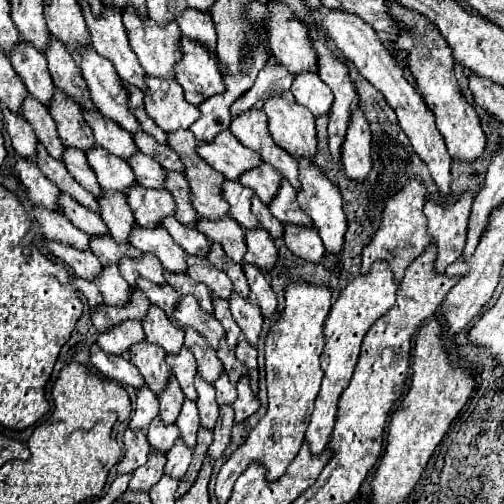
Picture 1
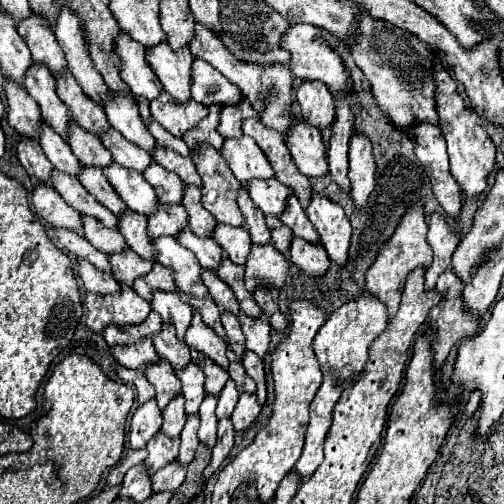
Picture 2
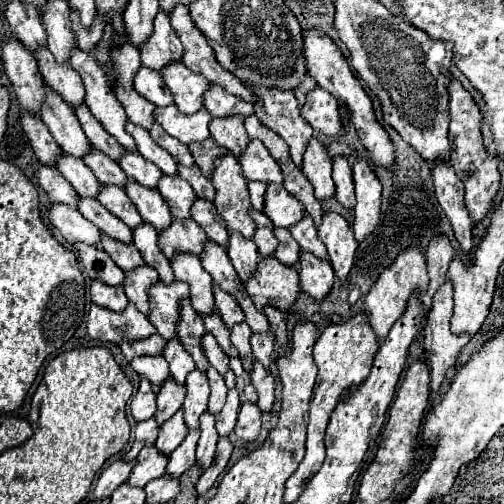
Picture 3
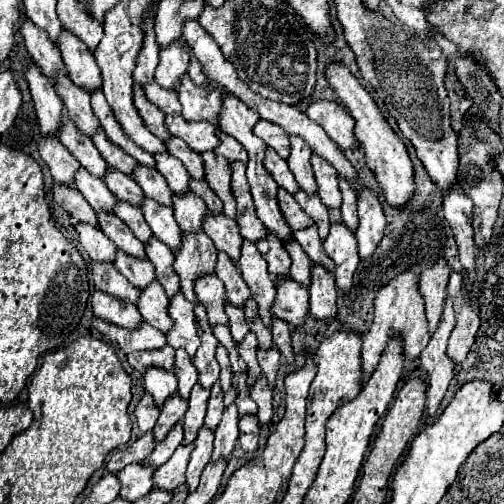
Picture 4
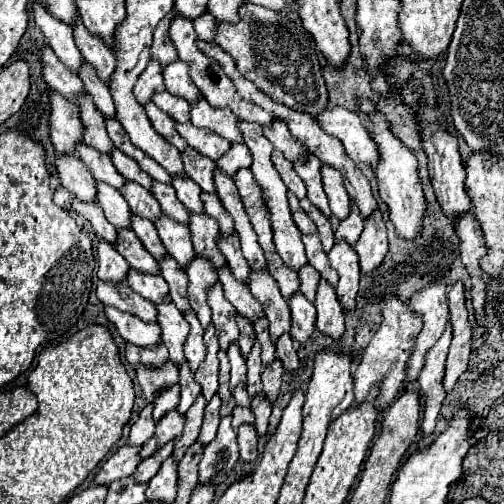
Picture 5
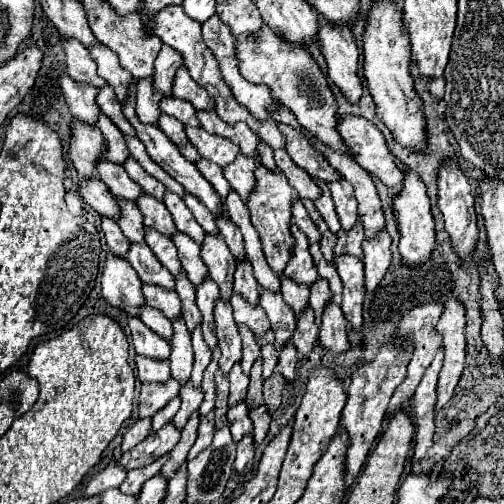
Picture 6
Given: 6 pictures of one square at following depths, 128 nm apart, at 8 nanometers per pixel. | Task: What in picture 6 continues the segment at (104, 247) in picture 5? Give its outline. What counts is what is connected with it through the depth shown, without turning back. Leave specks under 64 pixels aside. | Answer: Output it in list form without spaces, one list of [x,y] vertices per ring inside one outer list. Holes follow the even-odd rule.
[[[108,254],[106,266],[102,272],[102,296],[122,312],[132,318],[138,318],[142,306],[146,304],[142,294],[142,280],[136,270],[114,254]]]

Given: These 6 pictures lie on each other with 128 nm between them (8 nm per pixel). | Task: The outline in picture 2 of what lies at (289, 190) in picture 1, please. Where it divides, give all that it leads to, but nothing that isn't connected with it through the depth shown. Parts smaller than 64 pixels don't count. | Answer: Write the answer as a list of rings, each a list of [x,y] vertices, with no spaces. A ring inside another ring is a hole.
[[[290,194],[288,200],[288,208],[284,210],[284,214],[280,216],[280,220],[294,232],[294,236],[310,242],[310,244],[318,244],[318,232],[312,226],[312,222],[308,220],[308,216],[304,214],[304,208],[300,206],[300,202],[296,200],[294,194]]]

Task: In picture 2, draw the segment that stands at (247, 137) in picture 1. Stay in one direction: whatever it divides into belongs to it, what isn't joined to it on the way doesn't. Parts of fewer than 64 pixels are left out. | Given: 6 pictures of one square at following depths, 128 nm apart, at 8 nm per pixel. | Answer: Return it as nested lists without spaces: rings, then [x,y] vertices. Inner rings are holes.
[[[258,118],[244,120],[242,130],[244,130],[244,134],[248,134],[256,140],[256,144],[262,148],[262,152],[270,160],[270,164],[276,172],[276,178],[282,184],[286,184],[288,188],[292,188],[292,192],[296,194],[300,204],[306,208],[306,204],[310,204],[310,200],[312,200],[312,186],[306,184],[306,178],[298,172],[298,168],[288,152],[288,146],[284,142],[284,136],[280,136],[278,132],[272,132],[270,128],[264,128],[264,124],[260,124]]]

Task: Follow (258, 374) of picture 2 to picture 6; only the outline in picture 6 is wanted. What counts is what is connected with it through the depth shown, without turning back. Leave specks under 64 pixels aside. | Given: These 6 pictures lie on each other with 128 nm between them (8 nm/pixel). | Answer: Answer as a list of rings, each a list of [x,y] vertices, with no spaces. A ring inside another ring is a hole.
[[[262,404],[262,406],[254,408],[254,410],[250,410],[250,418],[252,418],[252,422],[254,422],[254,444],[258,446],[258,444],[266,438],[266,434],[268,434],[270,414],[268,414],[268,410],[266,410],[264,404]]]

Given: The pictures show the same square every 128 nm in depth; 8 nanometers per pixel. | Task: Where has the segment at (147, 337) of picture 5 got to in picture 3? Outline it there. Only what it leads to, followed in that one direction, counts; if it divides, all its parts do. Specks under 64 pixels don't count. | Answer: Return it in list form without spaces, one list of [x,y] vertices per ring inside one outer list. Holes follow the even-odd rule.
[[[100,280],[92,282],[90,296],[92,296],[92,302],[94,304],[98,304],[102,308],[108,308],[112,312],[124,312],[124,308],[128,306],[128,298],[124,294],[124,288],[106,286]]]

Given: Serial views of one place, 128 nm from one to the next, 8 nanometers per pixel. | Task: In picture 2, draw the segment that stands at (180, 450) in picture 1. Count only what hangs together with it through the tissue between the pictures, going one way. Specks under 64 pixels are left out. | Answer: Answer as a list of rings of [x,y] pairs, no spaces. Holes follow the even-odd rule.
[[[172,462],[152,476],[152,492],[164,492],[164,490],[174,492],[184,482],[184,476],[186,476],[186,466]]]

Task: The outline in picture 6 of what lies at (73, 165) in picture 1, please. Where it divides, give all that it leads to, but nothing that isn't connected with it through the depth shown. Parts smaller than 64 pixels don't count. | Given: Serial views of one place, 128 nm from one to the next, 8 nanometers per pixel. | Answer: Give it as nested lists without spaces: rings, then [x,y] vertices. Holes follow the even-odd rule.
[[[146,228],[146,244],[152,248],[156,258],[170,270],[170,274],[174,274],[174,276],[182,274],[182,264],[178,260],[176,246],[172,244],[170,238],[166,238],[164,234],[160,234],[152,228]]]

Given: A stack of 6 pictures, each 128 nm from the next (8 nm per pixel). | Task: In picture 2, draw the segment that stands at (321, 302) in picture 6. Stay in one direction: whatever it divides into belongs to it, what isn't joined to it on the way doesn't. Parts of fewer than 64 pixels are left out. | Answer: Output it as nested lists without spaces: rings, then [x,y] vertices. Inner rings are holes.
[[[266,216],[266,224],[270,228],[274,248],[282,254],[288,254],[290,252],[290,242],[292,242],[292,236],[294,236],[292,230],[288,226],[284,226],[278,218],[272,218],[272,216]]]

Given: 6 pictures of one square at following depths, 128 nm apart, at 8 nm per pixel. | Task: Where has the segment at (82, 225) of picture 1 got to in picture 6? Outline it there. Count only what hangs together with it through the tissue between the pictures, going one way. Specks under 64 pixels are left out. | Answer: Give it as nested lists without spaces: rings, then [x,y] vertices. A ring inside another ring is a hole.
[[[144,284],[144,298],[148,306],[160,310],[168,320],[176,320],[182,316],[180,298],[176,296],[176,292],[168,292],[164,288],[152,288]]]

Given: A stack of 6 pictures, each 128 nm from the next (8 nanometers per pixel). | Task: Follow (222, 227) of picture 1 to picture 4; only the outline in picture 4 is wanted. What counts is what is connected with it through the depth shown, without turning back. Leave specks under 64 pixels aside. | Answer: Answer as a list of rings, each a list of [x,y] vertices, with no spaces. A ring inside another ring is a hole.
[[[244,240],[242,256],[238,260],[238,268],[242,272],[242,278],[246,280],[246,284],[252,290],[252,298],[258,302],[262,322],[268,328],[272,328],[272,320],[274,320],[272,306],[274,306],[274,300],[276,300],[276,284],[274,284],[272,276],[268,274],[266,260],[260,256],[254,242]]]

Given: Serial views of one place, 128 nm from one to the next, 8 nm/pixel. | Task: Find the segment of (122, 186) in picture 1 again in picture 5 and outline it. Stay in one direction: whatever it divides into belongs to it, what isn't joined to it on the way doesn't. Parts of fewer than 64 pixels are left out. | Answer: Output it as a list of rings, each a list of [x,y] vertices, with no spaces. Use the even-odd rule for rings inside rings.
[[[162,216],[160,220],[156,220],[156,230],[158,230],[168,254],[172,254],[176,258],[176,262],[180,264],[180,268],[186,270],[188,264],[192,262],[192,258],[196,256],[188,226],[178,224],[178,222],[170,220],[168,216]]]

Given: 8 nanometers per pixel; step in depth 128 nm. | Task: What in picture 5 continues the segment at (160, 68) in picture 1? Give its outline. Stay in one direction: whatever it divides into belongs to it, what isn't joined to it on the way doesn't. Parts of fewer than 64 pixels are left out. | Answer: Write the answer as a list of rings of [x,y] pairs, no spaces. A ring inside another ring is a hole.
[[[198,100],[192,104],[190,122],[198,128],[208,128],[218,132],[230,142],[244,142],[244,136],[238,128],[238,118],[232,112],[220,112],[220,108],[212,108],[206,100]]]

